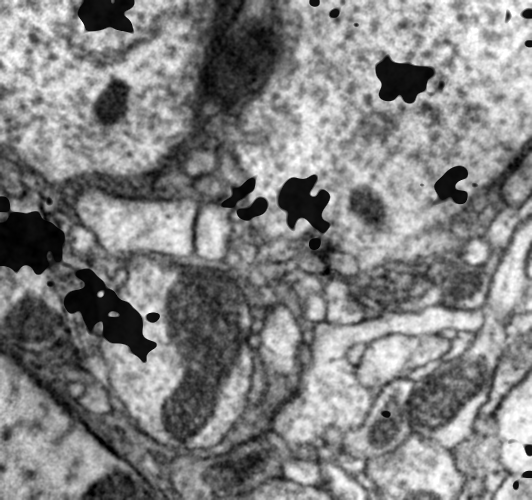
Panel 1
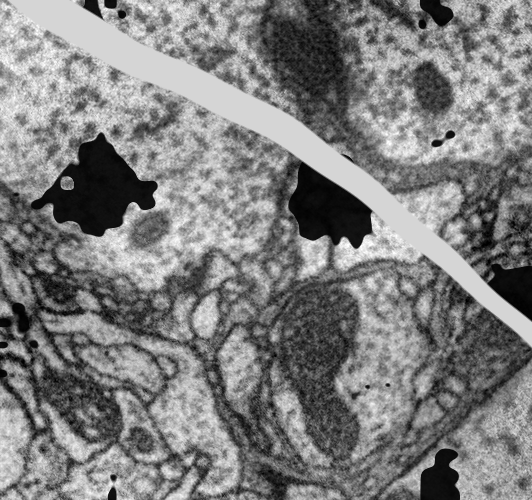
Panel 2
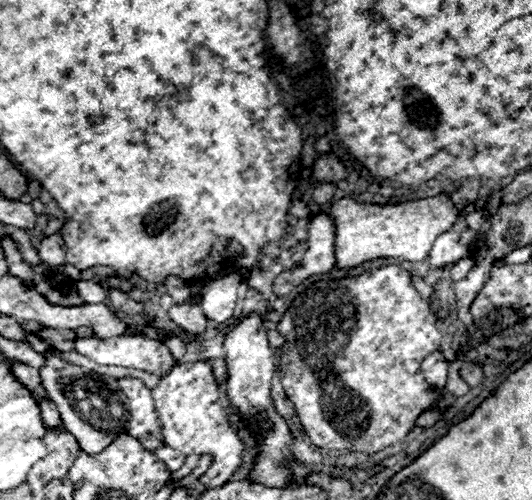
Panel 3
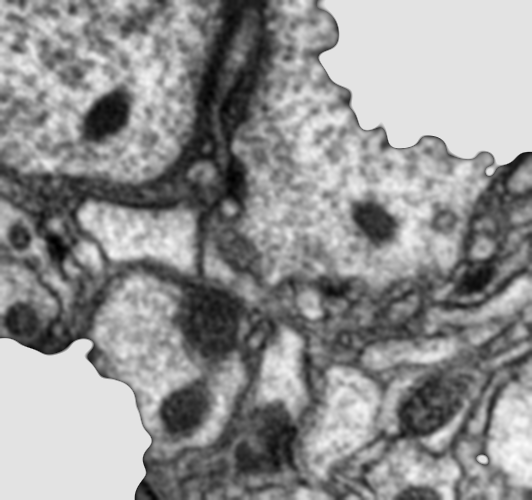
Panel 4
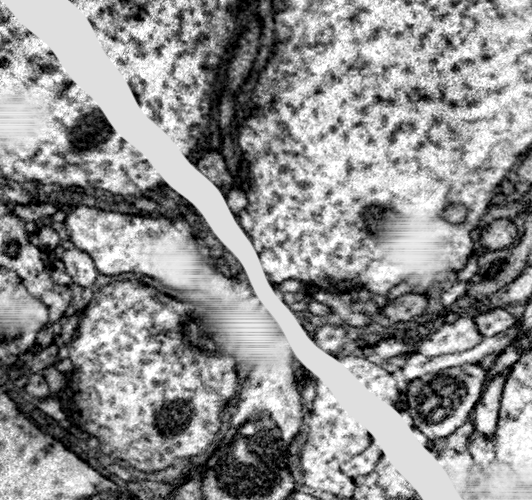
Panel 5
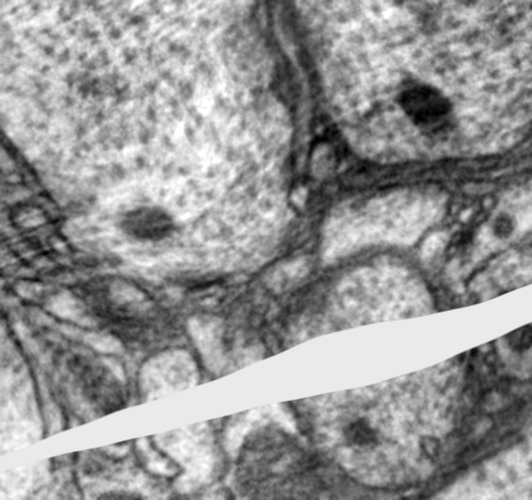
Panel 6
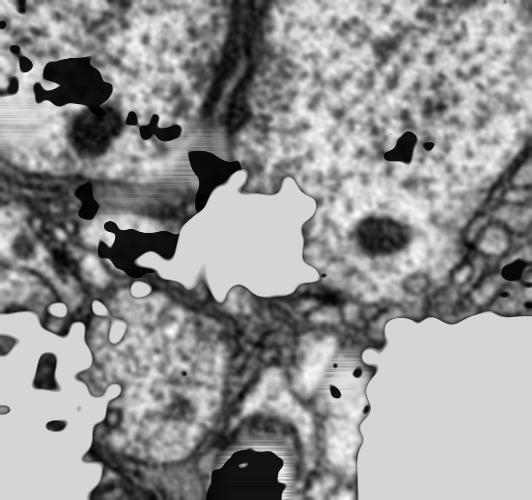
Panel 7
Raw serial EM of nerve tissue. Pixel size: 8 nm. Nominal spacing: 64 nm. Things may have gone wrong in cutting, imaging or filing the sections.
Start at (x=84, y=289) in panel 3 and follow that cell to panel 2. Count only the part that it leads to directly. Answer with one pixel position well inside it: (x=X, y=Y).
(x=86, y=300)

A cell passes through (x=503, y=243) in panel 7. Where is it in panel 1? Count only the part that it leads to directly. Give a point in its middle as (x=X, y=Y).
(x=475, y=253)

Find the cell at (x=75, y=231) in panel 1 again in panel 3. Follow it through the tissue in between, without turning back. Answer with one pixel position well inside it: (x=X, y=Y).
(x=447, y=248)

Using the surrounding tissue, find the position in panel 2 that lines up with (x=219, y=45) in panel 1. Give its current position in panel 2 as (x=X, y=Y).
(x=322, y=30)

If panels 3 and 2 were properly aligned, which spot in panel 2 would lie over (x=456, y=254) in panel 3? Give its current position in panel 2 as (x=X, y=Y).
(x=463, y=245)

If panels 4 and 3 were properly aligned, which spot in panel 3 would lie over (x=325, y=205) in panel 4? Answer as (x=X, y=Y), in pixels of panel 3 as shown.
(x=206, y=205)

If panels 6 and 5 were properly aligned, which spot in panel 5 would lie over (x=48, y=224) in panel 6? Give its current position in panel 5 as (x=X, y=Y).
(x=486, y=240)

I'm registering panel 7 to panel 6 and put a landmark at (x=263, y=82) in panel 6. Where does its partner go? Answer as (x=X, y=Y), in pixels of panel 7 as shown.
(x=258, y=111)

